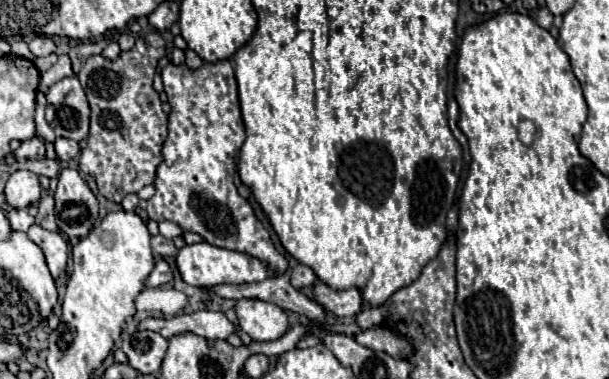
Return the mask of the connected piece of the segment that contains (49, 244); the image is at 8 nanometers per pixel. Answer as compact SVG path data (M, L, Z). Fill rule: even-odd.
M37 223L29 227L27 235L43 249L49 271L53 277L59 277L66 270L68 261L68 244L57 231L43 231Z

